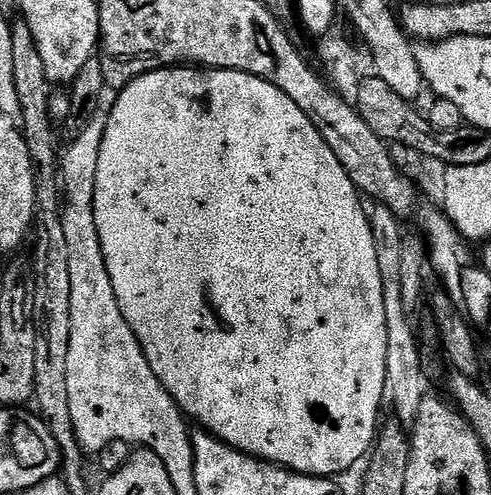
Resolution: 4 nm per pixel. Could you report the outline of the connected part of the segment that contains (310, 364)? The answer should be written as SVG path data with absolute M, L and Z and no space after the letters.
M160 66L156 72L144 72L137 80L132 80L120 92L112 113L107 113L104 121L104 137L98 150L96 181L93 192L94 226L98 232L98 242L102 248L102 258L106 264L106 270L110 276L110 286L114 288L114 298L122 312L122 318L134 332L142 350L146 362L150 364L150 370L164 389L172 396L172 401L179 406L181 413L189 421L197 420L203 431L212 433L217 440L244 452L248 456L255 456L257 460L266 460L270 464L279 464L287 468L289 472L298 472L302 476L323 476L325 478L339 477L339 472L352 468L356 463L365 459L366 453L373 447L378 431L380 416L380 403L386 400L386 309L383 301L382 277L378 270L378 250L374 246L374 234L370 230L368 212L360 205L361 193L357 192L354 182L342 170L342 162L334 158L334 150L326 146L315 132L310 122L294 106L294 102L288 100L288 95L278 86L266 82L257 76L251 76L245 72L235 72L229 68L205 68L203 66Z

